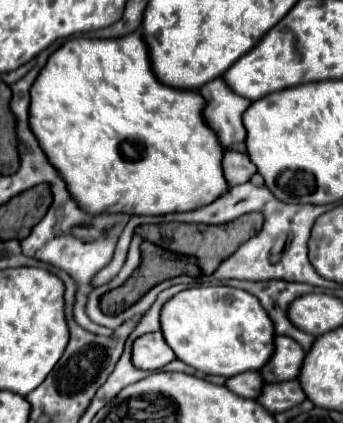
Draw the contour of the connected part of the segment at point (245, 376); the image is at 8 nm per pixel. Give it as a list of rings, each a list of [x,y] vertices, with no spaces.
[[[241,373],[227,379],[227,387],[245,399],[257,399],[263,389],[263,377],[261,373]]]

